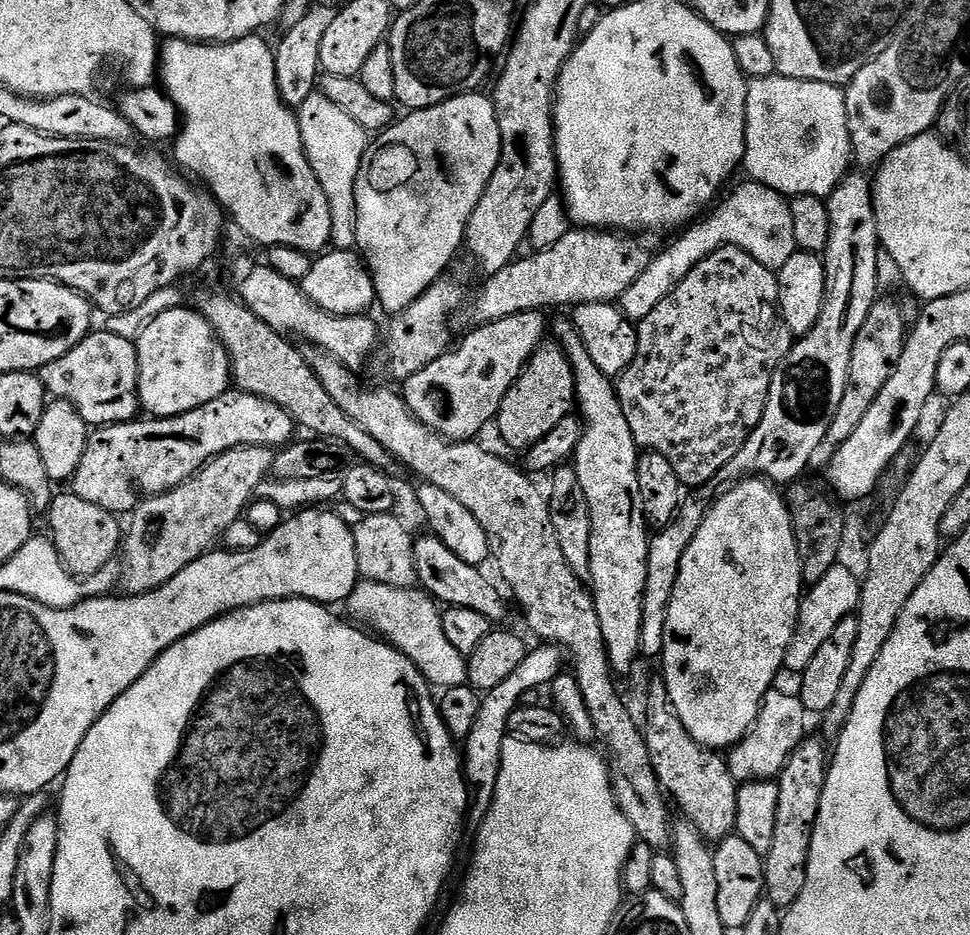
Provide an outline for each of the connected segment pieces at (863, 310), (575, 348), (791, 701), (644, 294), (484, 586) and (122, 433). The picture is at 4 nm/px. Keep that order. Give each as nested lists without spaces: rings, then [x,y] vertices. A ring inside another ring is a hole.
[[[857,170],[849,171],[843,182],[826,197],[830,210],[830,242],[822,253],[826,266],[826,298],[822,306],[822,314],[818,314],[818,322],[810,334],[799,337],[788,352],[788,357],[777,368],[770,394],[763,412],[762,422],[750,434],[746,446],[726,462],[719,479],[727,482],[739,482],[745,478],[768,480],[778,486],[795,483],[808,466],[818,448],[827,441],[830,422],[842,403],[842,394],[846,394],[846,382],[850,374],[850,354],[854,350],[854,340],[858,338],[858,330],[862,330],[862,322],[870,314],[877,302],[878,293],[878,258],[881,254],[876,211],[872,205],[872,186],[869,177],[864,177]]]
[[[564,318],[564,320],[551,321],[550,332],[554,335],[555,343],[559,344],[568,355],[570,366],[574,370],[574,382],[576,383],[576,404],[578,405],[578,416],[584,425],[584,433],[576,447],[576,454],[574,457],[574,467],[578,474],[578,482],[582,482],[582,490],[586,493],[586,502],[590,502],[590,574],[588,580],[590,581],[590,591],[592,600],[596,603],[596,613],[598,614],[598,626],[602,626],[602,638],[604,645],[608,651],[608,661],[612,667],[613,673],[620,674],[620,672],[628,672],[636,664],[636,659],[641,659],[642,645],[640,639],[642,638],[642,626],[644,625],[644,591],[646,590],[646,574],[648,573],[648,542],[650,539],[650,525],[648,519],[644,517],[642,510],[642,494],[638,486],[638,462],[640,456],[638,449],[634,442],[634,434],[630,434],[630,426],[626,423],[626,414],[622,414],[622,406],[620,399],[616,393],[616,385],[613,377],[602,374],[602,370],[598,370],[598,366],[594,363],[594,358],[590,358],[590,353],[586,351],[586,346],[582,342],[582,338],[578,334],[578,330],[573,326],[571,319]]]
[[[773,690],[766,694],[760,707],[758,718],[747,734],[727,753],[730,774],[734,774],[737,785],[750,780],[776,780],[788,759],[798,750],[798,746],[809,735],[810,714],[802,706],[799,695]]]
[[[745,179],[743,183],[733,190],[732,196],[726,200],[721,199],[711,215],[693,223],[687,231],[680,234],[685,236],[677,235],[677,240],[665,252],[657,251],[653,255],[646,270],[638,274],[638,279],[630,286],[630,290],[620,296],[618,307],[627,319],[638,322],[646,318],[646,314],[650,314],[650,310],[654,310],[654,306],[658,306],[658,302],[662,302],[666,294],[673,292],[684,281],[686,274],[690,274],[690,270],[698,266],[698,262],[702,262],[719,248],[746,250],[750,258],[758,258],[762,266],[774,273],[786,266],[790,254],[798,251],[794,242],[794,218],[790,218],[789,197],[778,194],[778,190],[770,190],[770,186],[762,186],[762,182],[757,180]]]
[[[425,534],[417,539],[413,546],[414,560],[417,562],[417,578],[419,587],[427,592],[433,600],[450,608],[478,610],[488,620],[499,622],[504,616],[504,604],[496,593],[496,588],[483,576],[481,569],[475,564],[462,562],[450,546],[443,544],[437,536]]]
[[[229,390],[214,398],[214,402],[206,402],[206,406],[190,410],[186,414],[137,418],[126,424],[97,427],[88,437],[82,462],[78,462],[78,470],[72,475],[70,491],[78,494],[78,498],[86,498],[86,502],[94,502],[94,506],[102,506],[117,514],[128,514],[149,496],[160,496],[163,492],[178,487],[182,481],[189,480],[214,458],[230,450],[246,446],[279,450],[293,443],[297,435],[295,432],[298,432],[298,425],[290,414],[286,414],[286,410],[282,410],[282,406],[249,392]]]

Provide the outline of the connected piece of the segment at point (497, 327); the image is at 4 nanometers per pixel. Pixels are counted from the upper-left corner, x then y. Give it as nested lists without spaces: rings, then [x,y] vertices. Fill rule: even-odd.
[[[523,312],[496,320],[492,324],[481,324],[473,327],[472,333],[464,341],[457,343],[446,355],[430,362],[418,374],[403,381],[402,395],[406,406],[422,423],[430,426],[447,440],[472,440],[484,427],[491,425],[496,418],[496,411],[502,406],[502,398],[514,386],[520,372],[528,365],[528,359],[536,353],[546,336],[545,313]]]

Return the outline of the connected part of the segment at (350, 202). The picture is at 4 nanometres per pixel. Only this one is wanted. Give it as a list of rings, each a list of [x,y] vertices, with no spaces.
[[[314,94],[302,102],[298,119],[308,161],[330,204],[331,245],[338,250],[355,249],[358,234],[356,179],[370,143],[369,133],[360,131],[358,122],[354,122],[350,114],[338,110],[338,106],[322,94]]]

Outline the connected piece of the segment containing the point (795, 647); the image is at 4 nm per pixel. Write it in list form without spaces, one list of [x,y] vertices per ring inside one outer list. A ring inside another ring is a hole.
[[[837,566],[830,570],[830,574],[826,574],[826,578],[822,578],[822,582],[811,585],[803,593],[796,629],[790,638],[790,646],[784,659],[784,668],[787,671],[804,673],[806,666],[810,666],[814,659],[814,654],[818,654],[819,648],[830,639],[830,633],[838,627],[838,622],[842,622],[842,618],[853,615],[859,609],[861,583],[859,575],[855,576],[850,569]]]

